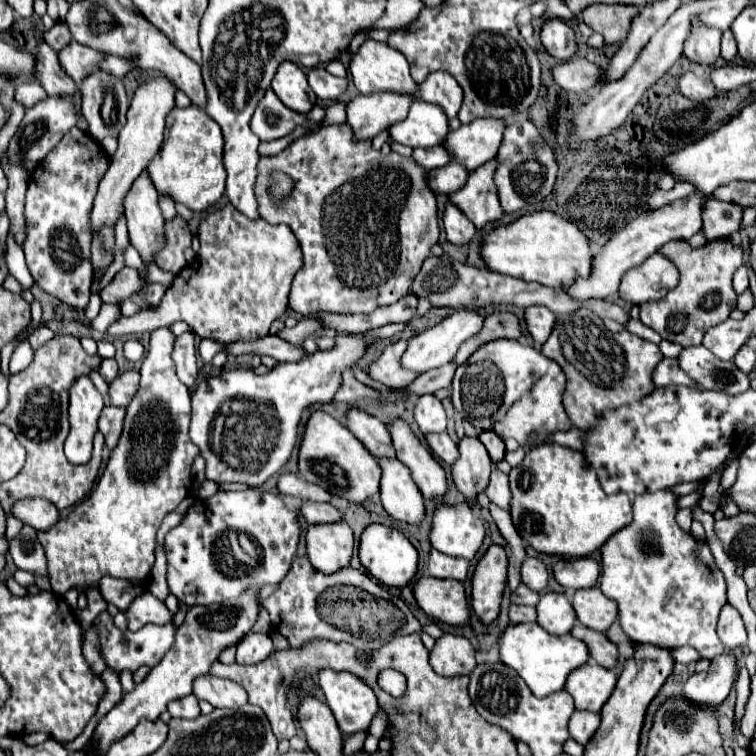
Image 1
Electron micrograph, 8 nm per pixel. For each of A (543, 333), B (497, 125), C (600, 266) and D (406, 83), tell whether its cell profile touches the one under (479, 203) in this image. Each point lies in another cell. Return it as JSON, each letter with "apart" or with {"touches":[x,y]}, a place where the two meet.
{"A":"apart","B":{"touches":[483,164]},"C":"apart","D":"apart"}

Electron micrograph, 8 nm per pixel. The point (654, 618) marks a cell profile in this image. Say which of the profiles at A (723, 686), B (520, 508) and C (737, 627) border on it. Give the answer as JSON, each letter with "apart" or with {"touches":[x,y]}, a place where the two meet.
{"A":{"touches":[718,655]},"B":{"touches":[623,526]},"C":{"touches":[716,629]}}

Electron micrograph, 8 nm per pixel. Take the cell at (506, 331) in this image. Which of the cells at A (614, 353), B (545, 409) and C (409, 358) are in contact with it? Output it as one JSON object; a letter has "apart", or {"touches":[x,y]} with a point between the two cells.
{"A":"apart","B":{"touches":[485,344]},"C":{"touches":[467,338]}}

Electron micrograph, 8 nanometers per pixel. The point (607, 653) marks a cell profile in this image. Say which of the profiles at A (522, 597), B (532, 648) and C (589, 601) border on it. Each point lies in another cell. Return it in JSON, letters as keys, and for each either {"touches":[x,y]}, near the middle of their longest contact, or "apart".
{"A":"apart","B":{"touches":[583,642]},"C":{"touches":[589,627]}}

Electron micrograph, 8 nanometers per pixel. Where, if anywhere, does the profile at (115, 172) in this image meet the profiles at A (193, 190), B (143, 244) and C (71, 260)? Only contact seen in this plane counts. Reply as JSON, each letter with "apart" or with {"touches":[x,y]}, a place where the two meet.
{"A":{"touches":[158,149]},"B":{"touches":[129,190]},"C":{"touches":[97,190]}}

